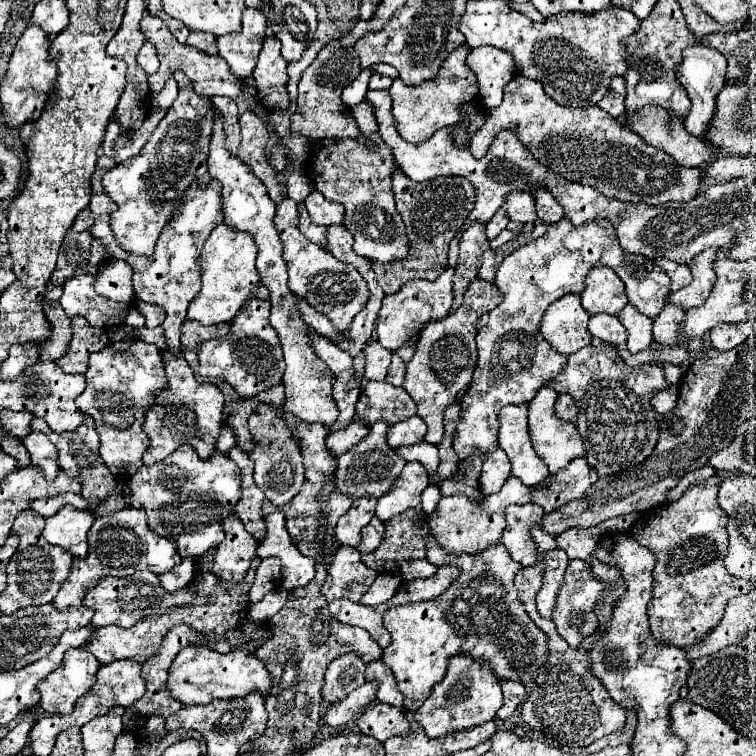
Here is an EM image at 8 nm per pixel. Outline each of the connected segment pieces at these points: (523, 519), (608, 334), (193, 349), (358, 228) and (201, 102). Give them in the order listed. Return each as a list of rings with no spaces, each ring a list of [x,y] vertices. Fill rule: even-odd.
[[[513,504],[505,510],[507,526],[503,530],[503,546],[509,550],[511,558],[521,566],[533,566],[537,562],[535,542],[531,540],[531,526],[539,524],[543,510],[537,504]]]
[[[593,314],[589,318],[589,332],[591,336],[613,344],[617,348],[627,344],[627,330],[625,326],[619,322],[617,316],[609,316],[609,314]]]
[[[185,320],[181,326],[181,346],[183,346],[183,358],[187,364],[197,370],[197,350],[199,342],[209,338],[223,338],[229,332],[229,324],[217,324],[217,326],[203,326],[193,320]]]
[[[361,102],[351,108],[355,120],[359,122],[361,132],[373,140],[373,148],[359,144],[357,140],[317,140],[309,142],[309,156],[305,164],[305,174],[315,184],[329,202],[339,202],[345,206],[345,222],[343,226],[353,234],[353,250],[359,256],[379,262],[403,260],[409,254],[409,240],[405,236],[403,220],[395,208],[391,178],[393,170],[397,170],[397,162],[393,162],[393,154],[381,136],[377,134],[377,120],[373,118],[373,106],[369,102]]]
[[[177,70],[173,78],[179,84],[179,96],[147,144],[135,158],[113,166],[103,176],[103,190],[117,204],[117,210],[111,214],[111,230],[121,248],[133,254],[153,254],[163,226],[179,208],[179,198],[189,184],[209,182],[207,154],[213,130],[213,104],[205,96],[191,96],[191,82],[183,72]],[[185,90],[189,90],[189,96],[185,96]]]

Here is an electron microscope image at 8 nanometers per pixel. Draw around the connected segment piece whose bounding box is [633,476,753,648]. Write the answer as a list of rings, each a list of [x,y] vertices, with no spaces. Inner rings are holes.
[[[711,476],[701,484],[689,486],[677,502],[669,502],[643,512],[633,526],[633,536],[657,558],[657,566],[653,570],[653,600],[649,602],[647,610],[653,636],[659,636],[665,644],[673,644],[679,648],[693,646],[719,624],[729,598],[749,592],[753,588],[749,580],[739,580],[737,576],[729,574],[723,564],[723,558],[727,554],[727,514],[719,508],[717,490],[717,476]]]

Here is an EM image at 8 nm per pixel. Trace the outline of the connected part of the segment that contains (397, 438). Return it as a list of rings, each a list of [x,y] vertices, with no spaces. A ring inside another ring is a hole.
[[[411,416],[405,422],[395,424],[387,435],[387,443],[389,445],[399,445],[400,443],[418,443],[424,440],[425,422],[419,416]]]

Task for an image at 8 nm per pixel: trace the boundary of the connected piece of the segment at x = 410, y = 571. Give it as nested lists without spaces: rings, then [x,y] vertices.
[[[407,560],[401,564],[401,576],[403,580],[411,582],[415,578],[431,578],[435,574],[437,566],[433,566],[429,560]]]

